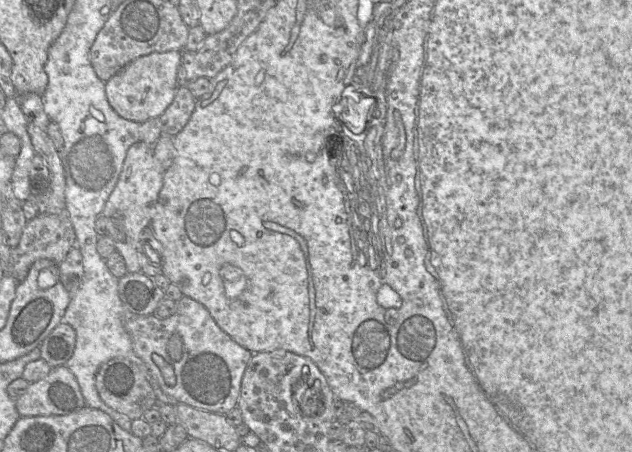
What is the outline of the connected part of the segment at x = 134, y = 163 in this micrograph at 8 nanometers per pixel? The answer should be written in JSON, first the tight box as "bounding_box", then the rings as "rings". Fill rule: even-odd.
{"bounding_box":[100,141,163,273],"rings":[[[143,141],[136,142],[127,151],[118,182],[100,215],[107,218],[108,235],[113,239],[116,251],[123,257],[128,273],[141,273],[139,237],[146,227],[150,227],[163,186],[163,174],[154,158],[153,146]]]}

